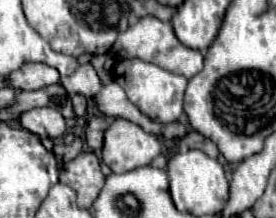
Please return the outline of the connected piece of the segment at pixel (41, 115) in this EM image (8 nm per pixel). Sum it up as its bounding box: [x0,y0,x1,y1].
[19,108,67,140]

